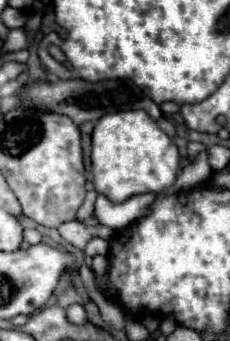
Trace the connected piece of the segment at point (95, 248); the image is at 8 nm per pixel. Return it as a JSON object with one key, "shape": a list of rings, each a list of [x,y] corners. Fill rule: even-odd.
{"shape":[[[92,239],[88,245],[86,245],[86,255],[88,257],[94,257],[94,255],[108,255],[108,241],[104,239]]]}

